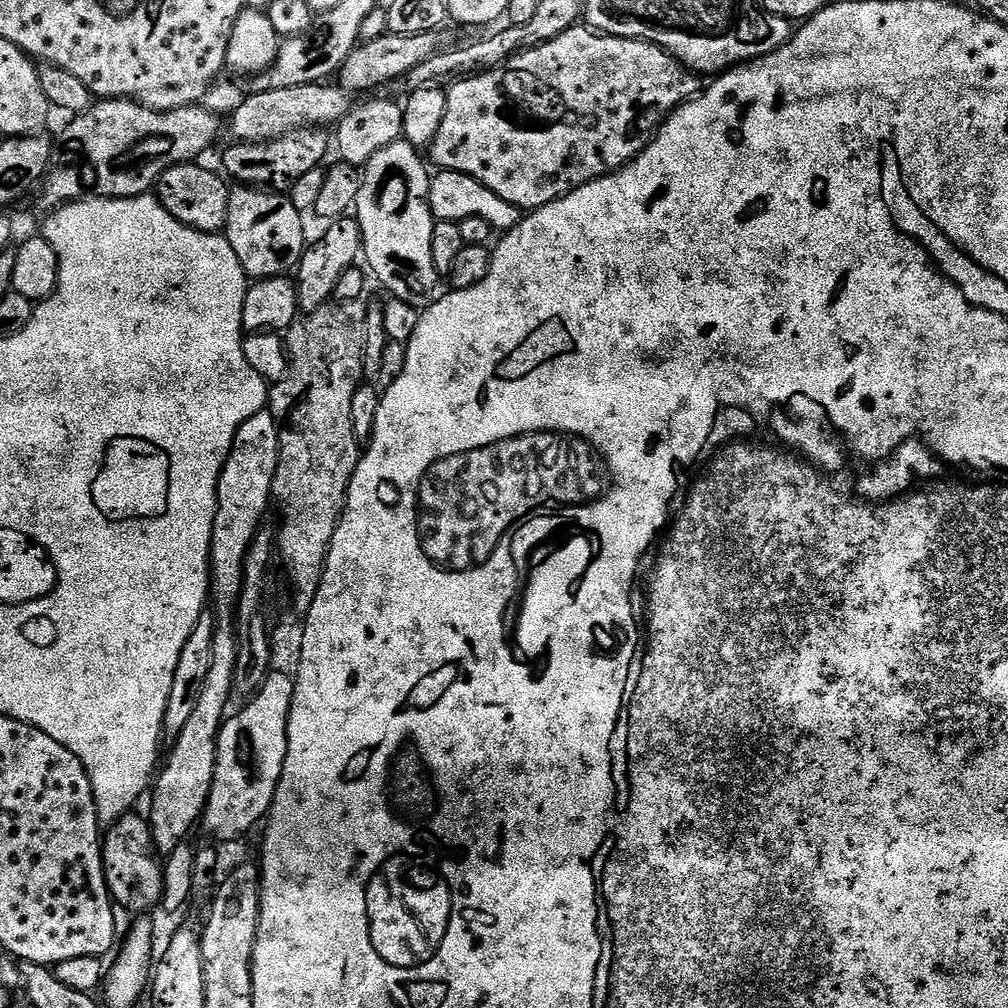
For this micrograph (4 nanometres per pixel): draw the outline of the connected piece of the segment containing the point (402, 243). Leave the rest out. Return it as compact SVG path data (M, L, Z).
M403 138L394 141L390 146L386 146L386 150L378 150L378 154L374 154L368 160L368 163L363 165L360 178L360 190L354 209L354 219L360 223L360 229L362 230L362 238L364 239L362 260L366 265L367 271L371 273L371 275L372 272L376 275L377 282L389 292L387 293L389 297L409 303L410 306L423 310L437 299L436 279L438 279L438 273L434 266L434 250L431 249L431 243L434 242L434 226L436 225L436 220L433 218L432 211L430 210L430 182L432 181L432 176L430 175L430 171L428 172L429 165L426 163L426 160L426 165L424 165L424 160L420 156L423 155L421 155L417 148L415 148L409 140Z

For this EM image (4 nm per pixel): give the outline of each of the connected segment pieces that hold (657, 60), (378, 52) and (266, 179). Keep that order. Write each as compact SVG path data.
M577 26L558 34L545 44L539 44L537 48L531 48L525 52L519 52L514 58L510 58L505 64L491 68L489 72L473 74L465 79L456 81L447 89L448 101L446 102L446 118L442 118L442 126L438 126L438 134L430 145L432 152L431 163L437 169L445 172L461 172L470 174L478 182L482 182L498 198L506 198L506 202L513 204L521 210L541 208L566 194L570 194L578 186L589 184L607 176L609 172L617 172L624 164L634 160L639 152L651 141L660 130L660 125L676 111L682 104L688 103L693 96L699 96L702 91L701 77L697 73L684 67L664 48L657 44L651 44L648 40L631 40L621 36L606 36L603 32L597 32L587 26Z
M437 30L426 34L394 34L388 32L382 38L365 40L357 44L355 50L346 58L338 73L340 87L347 88L349 93L368 92L371 88L380 88L391 80L403 81L414 66L422 66L431 56L436 56L449 47L447 31Z
M323 127L299 128L279 136L277 140L260 140L257 144L229 143L229 148L224 152L223 171L244 186L265 190L291 189L292 184L302 178L302 174L325 163L323 160L328 156L328 148L330 152L330 136L324 132L327 131Z

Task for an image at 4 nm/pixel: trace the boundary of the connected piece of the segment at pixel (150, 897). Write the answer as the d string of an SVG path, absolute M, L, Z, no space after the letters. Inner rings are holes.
M135 815L120 817L107 829L102 840L104 873L108 892L121 909L124 907L132 912L140 912L136 914L148 914L151 908L159 909L164 899L165 865L156 851L151 823L145 817L143 820L142 817Z

